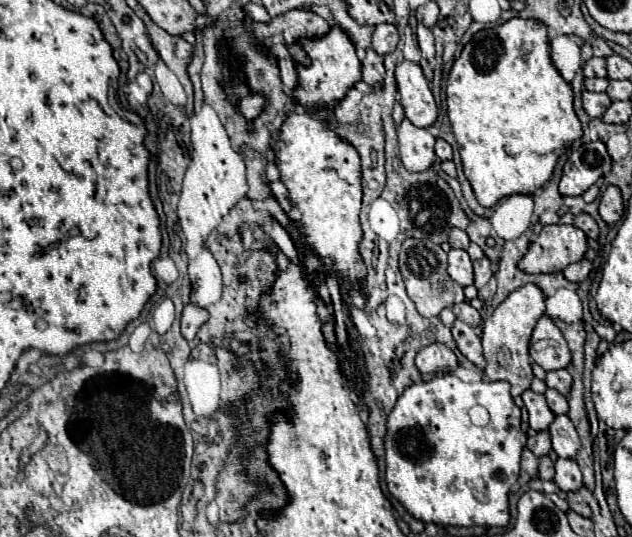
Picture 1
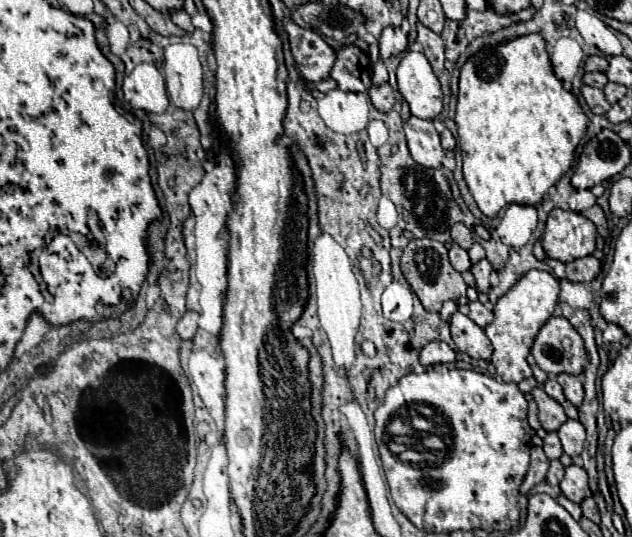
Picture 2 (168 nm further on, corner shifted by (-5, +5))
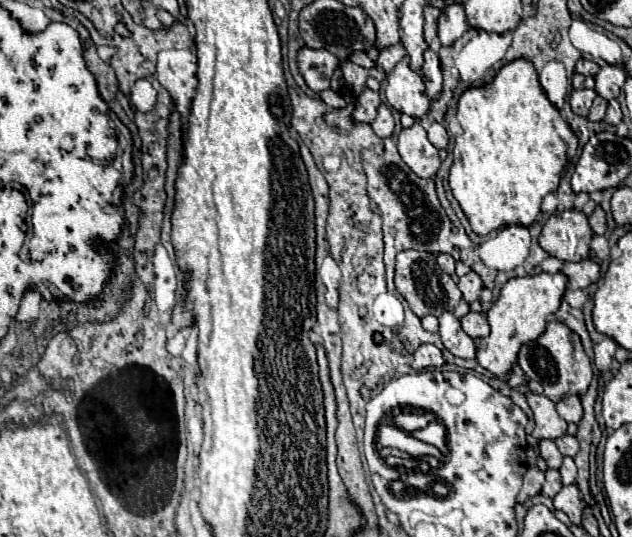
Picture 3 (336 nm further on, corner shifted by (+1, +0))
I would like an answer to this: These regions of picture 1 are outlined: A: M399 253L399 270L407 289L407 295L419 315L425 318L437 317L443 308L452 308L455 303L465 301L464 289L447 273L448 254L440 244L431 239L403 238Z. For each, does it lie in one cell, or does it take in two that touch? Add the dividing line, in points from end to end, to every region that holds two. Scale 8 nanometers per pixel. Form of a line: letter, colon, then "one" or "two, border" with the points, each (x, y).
A: one

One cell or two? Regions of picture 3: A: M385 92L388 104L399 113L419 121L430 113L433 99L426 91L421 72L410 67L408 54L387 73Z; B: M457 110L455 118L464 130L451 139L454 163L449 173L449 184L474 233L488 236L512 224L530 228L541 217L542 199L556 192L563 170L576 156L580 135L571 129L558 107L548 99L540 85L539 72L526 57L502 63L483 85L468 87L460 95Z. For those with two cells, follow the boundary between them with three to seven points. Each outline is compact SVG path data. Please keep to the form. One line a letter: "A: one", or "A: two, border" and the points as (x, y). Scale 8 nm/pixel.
A: one
B: one

